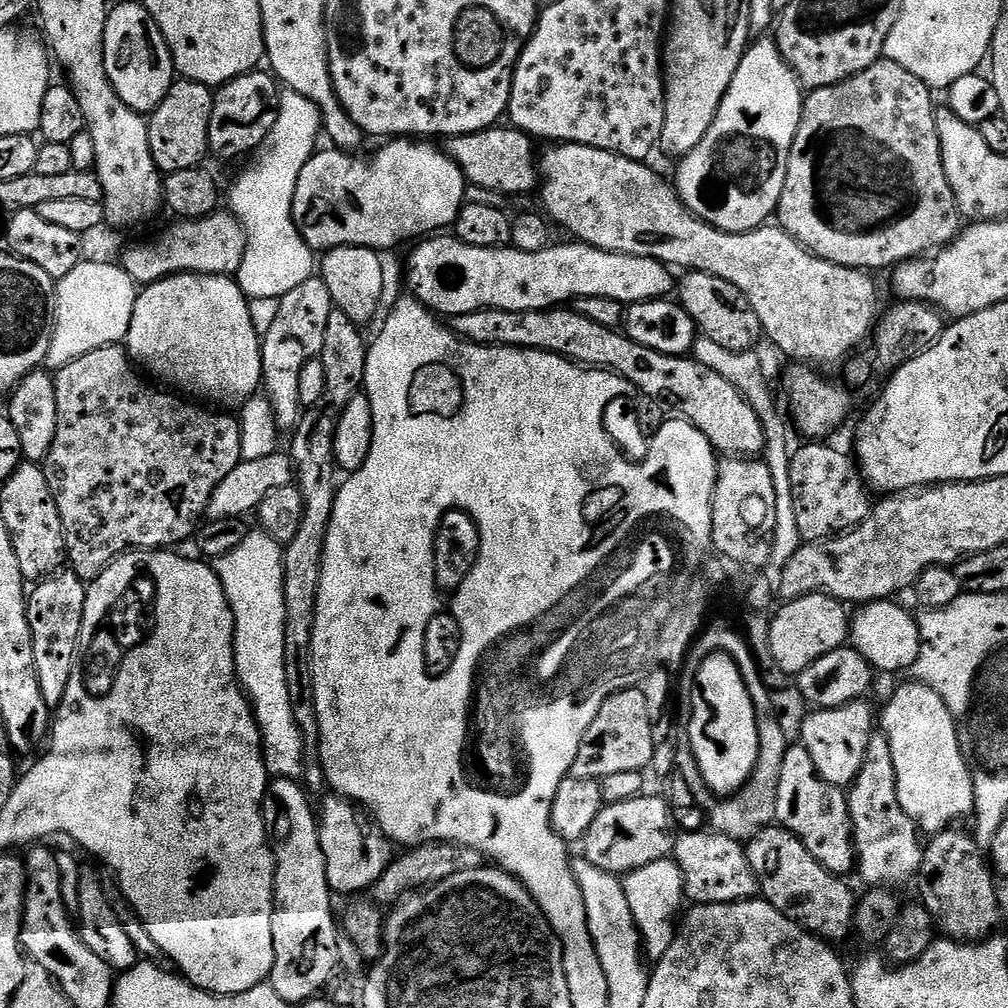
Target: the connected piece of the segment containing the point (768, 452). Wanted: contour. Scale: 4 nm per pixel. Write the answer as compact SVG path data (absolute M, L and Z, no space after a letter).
M697 337L692 351L692 358L700 365L712 369L716 374L722 374L722 378L730 382L740 391L741 396L757 414L758 420L762 422L764 436L764 450L762 459L767 468L771 471L774 481L775 492L775 530L772 533L771 558L769 563L776 568L783 567L797 553L804 542L798 531L798 522L795 521L793 502L793 487L790 483L789 462L791 460L790 447L788 448L788 427L787 421L783 420L778 412L774 394L766 380L762 368L762 360L759 351L736 352L725 350L718 342L713 342L704 337Z

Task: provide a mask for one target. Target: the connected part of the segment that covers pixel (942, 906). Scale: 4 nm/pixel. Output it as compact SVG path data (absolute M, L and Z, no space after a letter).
M953 826L946 832L937 832L929 839L932 840L929 844L927 841L918 873L919 883L924 883L924 893L918 900L947 939L979 942L988 939L1002 924L996 897L998 884L973 837L958 829Z

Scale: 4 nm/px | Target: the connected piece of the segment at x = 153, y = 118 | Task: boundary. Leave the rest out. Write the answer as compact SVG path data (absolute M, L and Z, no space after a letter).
M180 78L173 82L166 98L162 98L160 105L147 117L150 154L161 173L201 167L200 159L209 155L208 135L213 95L209 85Z

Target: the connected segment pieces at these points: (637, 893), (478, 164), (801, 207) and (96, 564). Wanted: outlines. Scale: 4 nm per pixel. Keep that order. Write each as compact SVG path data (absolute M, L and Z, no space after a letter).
M675 859L659 860L650 866L642 866L627 873L622 883L626 902L630 902L630 914L634 918L636 929L640 931L643 955L652 962L660 960L662 954L670 950L670 942L674 942L678 920L676 911L679 910L680 903L685 903L686 900L680 867Z
M493 126L465 136L454 136L447 141L446 151L464 171L469 185L477 184L488 192L501 192L504 196L535 193L538 188L538 152L532 149L533 137L511 126Z
M881 58L864 72L854 74L834 86L811 89L804 98L800 125L796 131L794 146L790 150L790 158L786 166L786 186L782 186L782 198L775 211L775 215L780 216L779 227L792 235L803 248L807 248L818 258L838 266L861 270L873 270L872 268L892 270L905 260L914 260L925 254L935 253L945 244L951 244L962 231L962 217L954 198L954 191L950 188L946 172L943 170L938 130L935 129L937 105L932 104L932 97L934 97L933 90L923 81L909 70L903 69L897 62L885 58Z
M107 344L98 350L90 350L90 354L82 354L82 358L74 358L66 366L62 366L54 376L56 381L56 401L58 402L58 426L54 434L54 442L50 446L50 454L42 461L46 474L46 482L50 482L50 494L54 494L54 502L58 506L58 514L62 518L64 531L64 551L66 564L71 572L78 574L78 578L85 582L97 580L102 570L112 563L113 553L104 552L104 548L120 548L116 550L168 550L173 546L180 546L183 540L191 541L201 523L202 513L205 511L213 490L240 464L242 446L240 445L240 422L235 415L227 416L227 411L212 410L207 412L196 402L183 404L178 397L172 396L167 400L164 396L156 396L152 388L136 373L137 365L128 355L127 347L120 344Z

